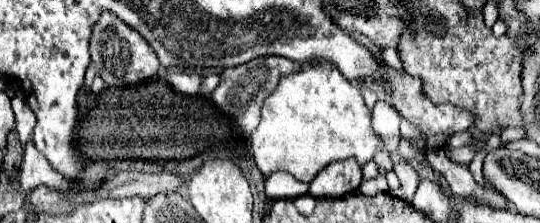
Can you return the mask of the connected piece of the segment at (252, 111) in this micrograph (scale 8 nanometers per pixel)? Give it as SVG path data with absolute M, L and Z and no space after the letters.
M265 56L265 58L255 58L247 64L241 66L233 66L233 68L225 68L221 72L221 84L215 88L215 92L211 94L213 102L231 118L235 118L235 122L239 124L239 128L245 134L251 134L257 124L259 124L259 112L261 112L261 104L263 100L275 90L279 78L283 74L291 74L295 72L299 66L293 60L287 58L279 58L279 56Z

